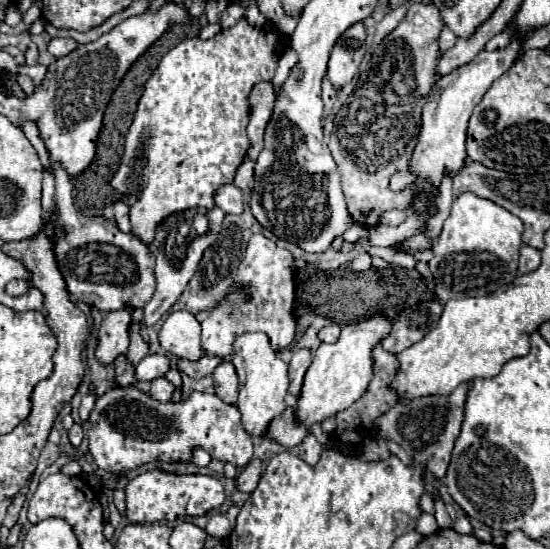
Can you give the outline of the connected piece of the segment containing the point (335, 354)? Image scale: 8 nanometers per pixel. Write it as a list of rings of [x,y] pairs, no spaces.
[[[374,315],[366,323],[352,323],[342,327],[342,335],[334,345],[320,345],[314,353],[312,365],[304,375],[304,383],[298,395],[298,407],[294,417],[300,425],[310,429],[314,423],[322,423],[328,417],[348,409],[354,401],[358,401],[372,379],[372,347],[380,343],[382,337],[390,333],[390,321],[382,315]]]

